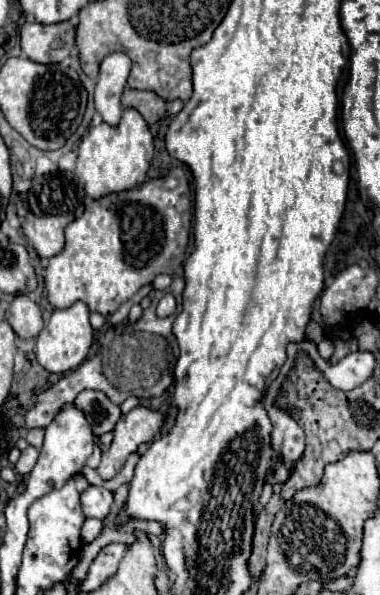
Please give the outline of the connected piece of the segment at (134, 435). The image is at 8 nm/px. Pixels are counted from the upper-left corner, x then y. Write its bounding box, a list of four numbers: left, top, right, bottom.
[97,405,165,479]

